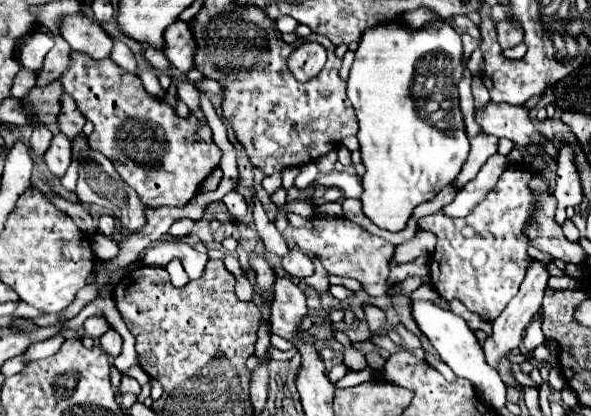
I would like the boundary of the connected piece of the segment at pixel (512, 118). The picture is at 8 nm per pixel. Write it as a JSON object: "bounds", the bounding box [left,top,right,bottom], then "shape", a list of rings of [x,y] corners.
{"bounds":[474,103,556,157],"shape":[[[488,103],[484,109],[474,111],[474,119],[480,125],[482,133],[494,137],[506,137],[516,145],[538,143],[546,147],[548,157],[556,157],[556,149],[552,143],[544,139],[534,127],[534,121],[528,117],[528,109],[514,107],[508,103]]]}

